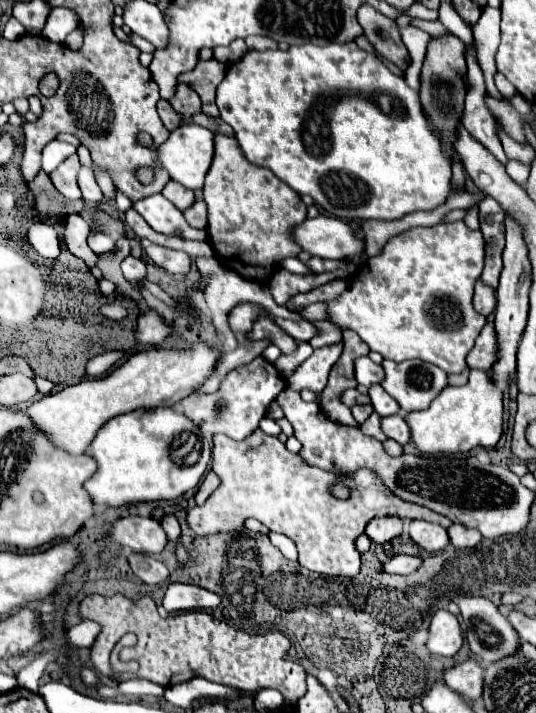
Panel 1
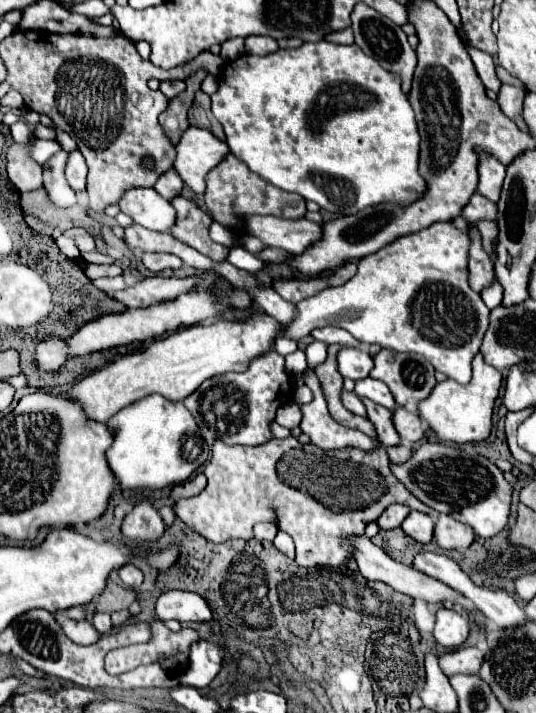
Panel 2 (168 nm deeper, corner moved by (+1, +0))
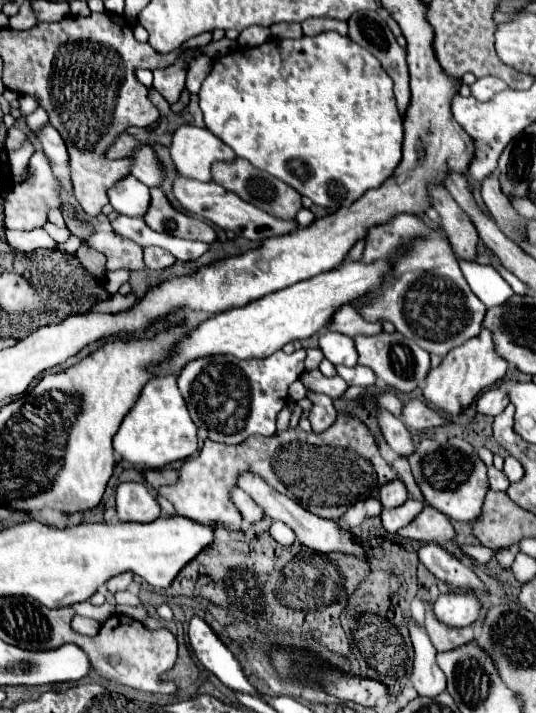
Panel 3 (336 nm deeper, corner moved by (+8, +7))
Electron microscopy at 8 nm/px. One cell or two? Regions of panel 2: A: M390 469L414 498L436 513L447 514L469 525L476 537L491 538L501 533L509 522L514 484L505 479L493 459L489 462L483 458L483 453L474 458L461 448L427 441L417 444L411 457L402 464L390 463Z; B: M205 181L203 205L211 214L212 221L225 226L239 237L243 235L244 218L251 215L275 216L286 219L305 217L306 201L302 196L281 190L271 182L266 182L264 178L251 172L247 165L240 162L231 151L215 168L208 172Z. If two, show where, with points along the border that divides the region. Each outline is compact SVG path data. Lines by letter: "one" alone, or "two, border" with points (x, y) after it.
A: one
B: one

